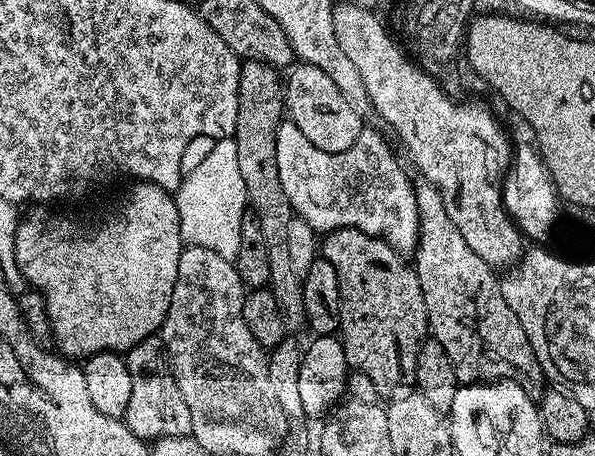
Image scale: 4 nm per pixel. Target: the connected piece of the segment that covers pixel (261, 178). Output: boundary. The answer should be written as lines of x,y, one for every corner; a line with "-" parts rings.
261,59
242,63
238,86
238,112
232,142
236,149
236,161
240,177
244,177
246,198
253,214
260,221
260,233
268,248
268,273
270,290
276,297
283,316
287,320
304,316
302,283
288,258
288,221
296,218
290,206
290,198
284,193
280,181
280,169
276,165
276,133
284,121
284,79
274,67

